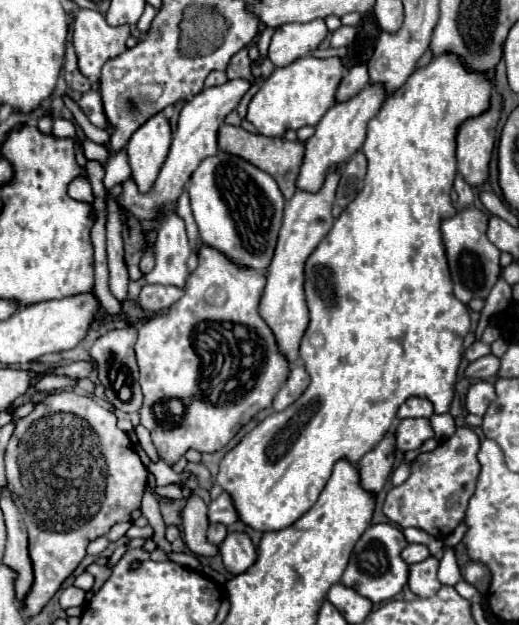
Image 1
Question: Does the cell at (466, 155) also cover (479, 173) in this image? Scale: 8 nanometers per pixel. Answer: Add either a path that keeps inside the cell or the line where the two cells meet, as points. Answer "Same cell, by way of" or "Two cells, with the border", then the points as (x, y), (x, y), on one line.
Same cell, by way of (477, 162)

